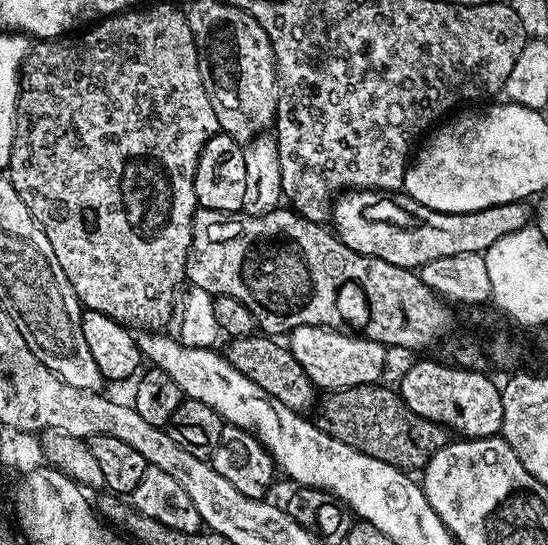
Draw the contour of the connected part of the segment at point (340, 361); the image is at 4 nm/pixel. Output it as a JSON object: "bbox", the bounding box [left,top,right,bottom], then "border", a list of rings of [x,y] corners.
{"bbox":[288,325,387,391],"border":[[[309,325],[308,327],[296,327],[288,335],[288,348],[290,354],[304,367],[308,379],[312,379],[315,387],[322,391],[347,389],[357,385],[372,385],[379,380],[382,368],[386,365],[387,346],[370,341],[361,335],[351,335],[336,329],[327,329],[325,325]]]}

